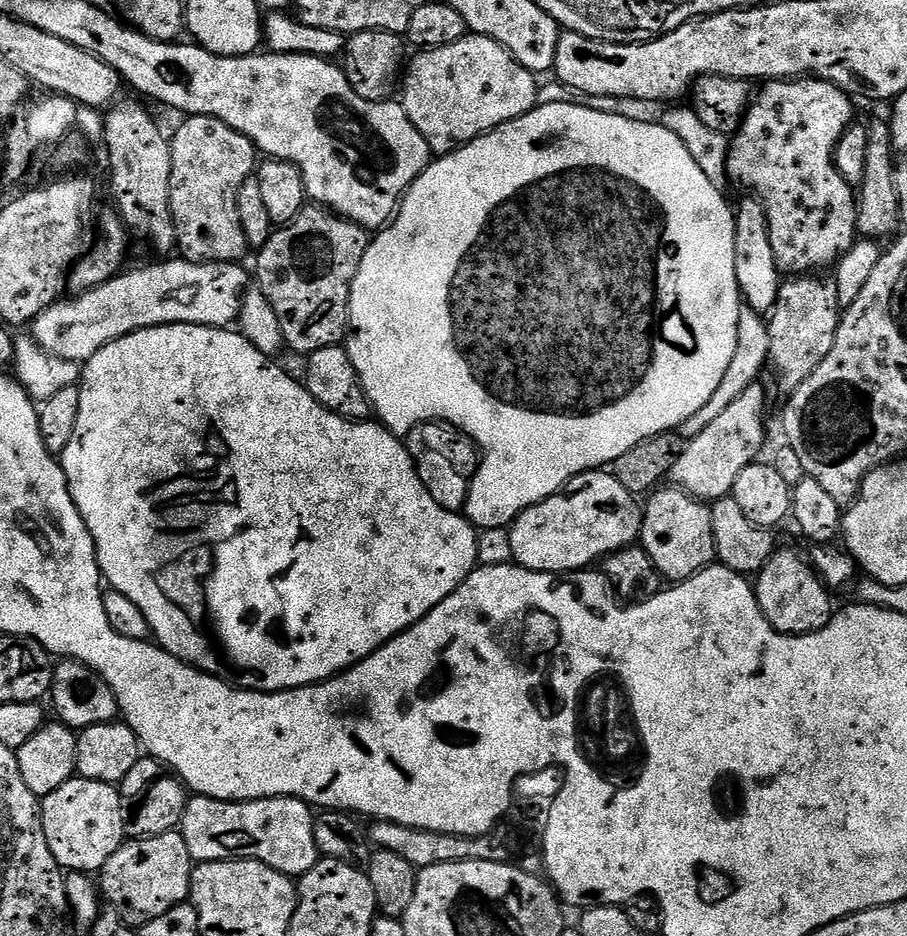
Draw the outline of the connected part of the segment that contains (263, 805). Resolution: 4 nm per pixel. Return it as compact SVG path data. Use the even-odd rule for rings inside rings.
M193 795L184 807L178 831L193 861L261 860L282 874L299 878L321 859L314 838L315 825L313 809L297 796L231 801Z

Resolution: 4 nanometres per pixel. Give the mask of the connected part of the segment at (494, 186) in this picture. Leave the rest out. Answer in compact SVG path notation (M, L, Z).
M540 104L529 110L522 118L514 118L498 126L494 131L479 136L465 148L451 152L448 156L433 159L425 172L405 192L395 219L369 239L368 249L364 251L364 257L358 266L358 274L350 290L346 337L350 362L354 362L354 370L358 374L362 390L372 403L375 419L391 432L407 434L424 421L447 420L474 439L482 455L479 457L479 468L476 469L472 484L469 486L466 518L477 529L508 528L518 518L518 514L522 514L522 510L550 498L578 474L610 466L615 460L622 458L626 450L638 446L638 442L663 432L676 430L692 414L697 414L698 410L701 410L702 406L713 397L719 383L722 382L723 375L726 374L727 367L730 366L735 347L738 346L739 310L742 305L734 268L736 218L733 209L731 207L728 209L727 202L716 188L719 187L710 178L706 178L706 174L702 174L698 162L690 158L690 152L682 146L682 140L663 124L630 122L630 118L618 118L618 114L601 114L599 110L586 110L586 106L577 104Z

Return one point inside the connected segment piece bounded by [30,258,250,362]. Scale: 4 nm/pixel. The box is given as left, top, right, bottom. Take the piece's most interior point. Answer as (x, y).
(178, 292)

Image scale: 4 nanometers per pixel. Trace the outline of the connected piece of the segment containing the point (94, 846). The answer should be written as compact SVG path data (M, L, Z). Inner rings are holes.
M70 779L54 794L43 797L40 817L50 854L54 854L61 869L72 874L99 873L126 843L126 805L115 784Z

